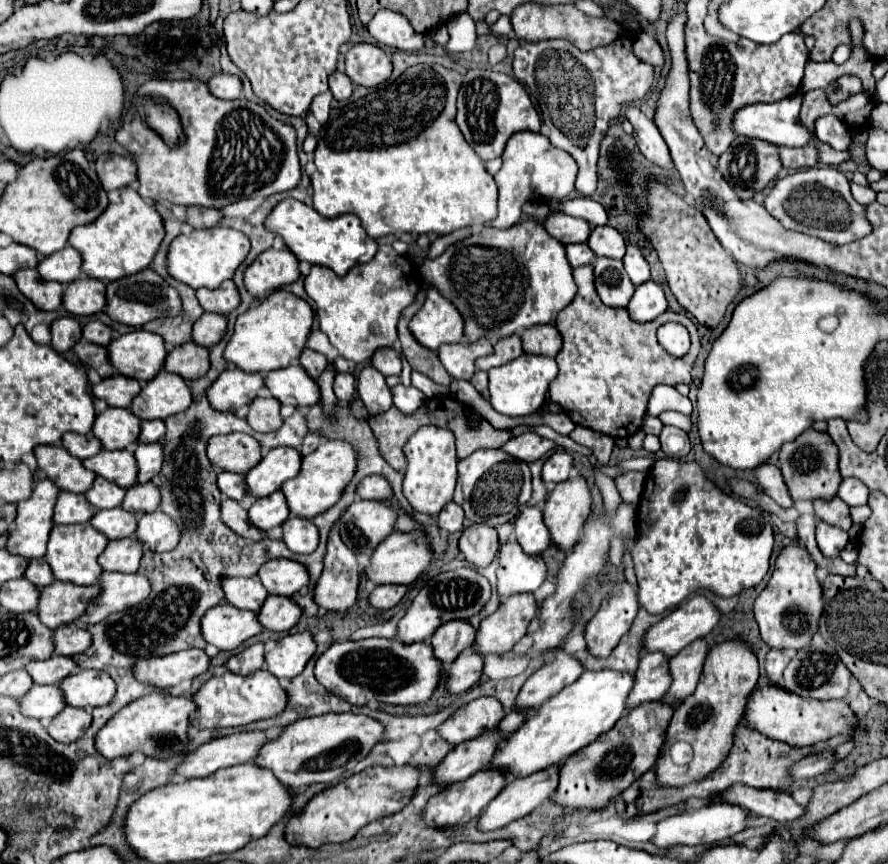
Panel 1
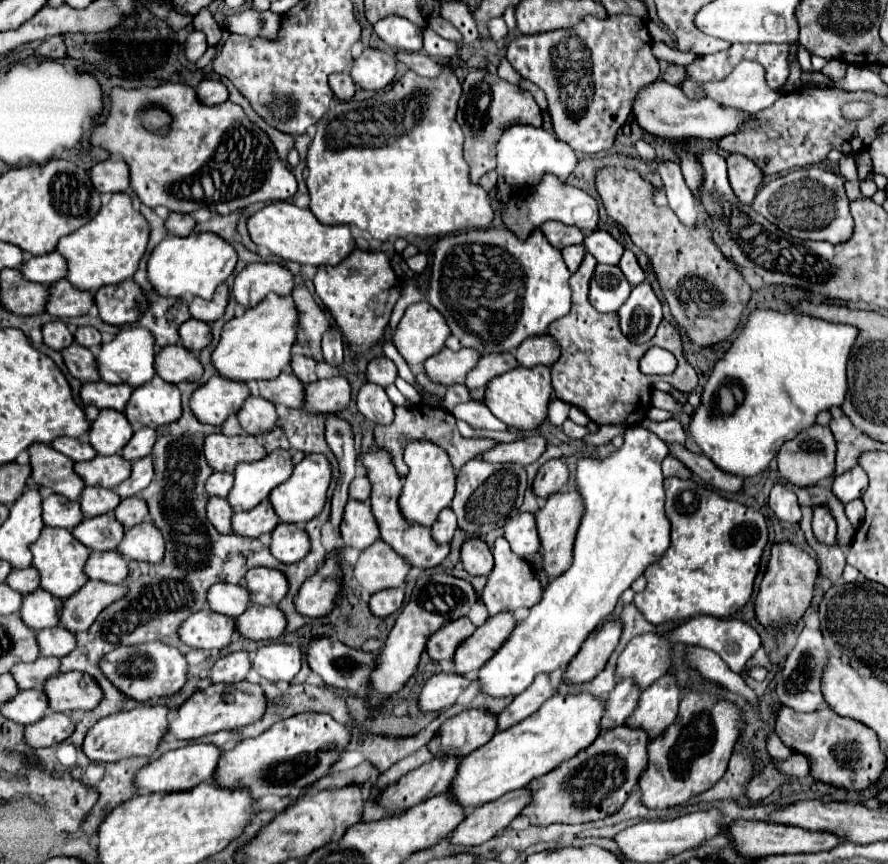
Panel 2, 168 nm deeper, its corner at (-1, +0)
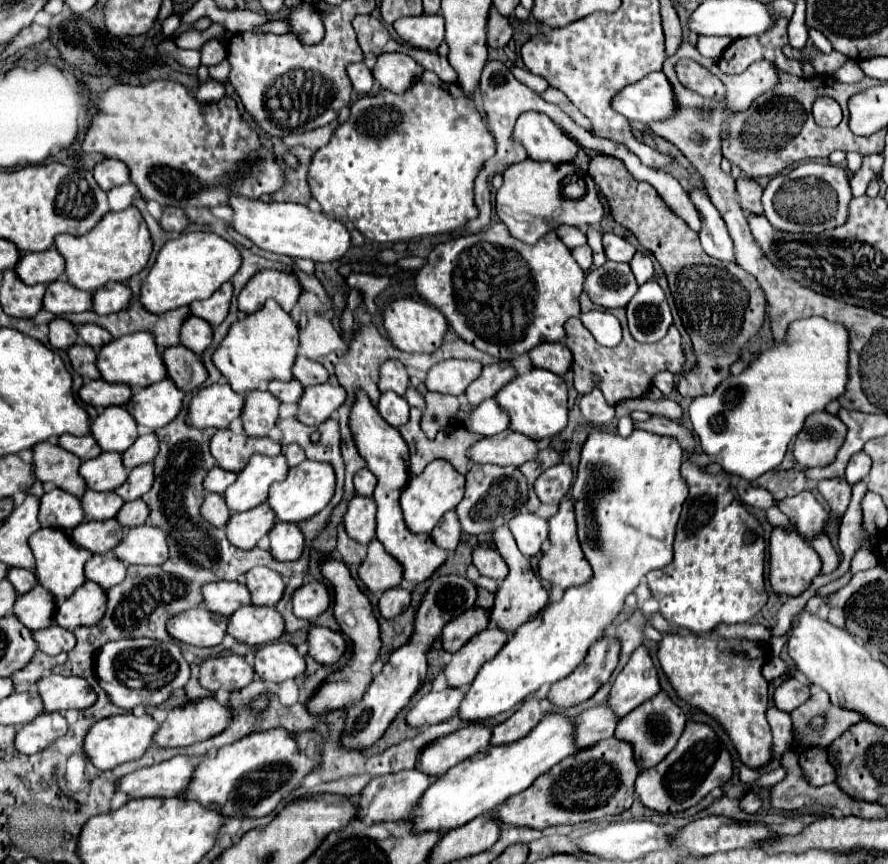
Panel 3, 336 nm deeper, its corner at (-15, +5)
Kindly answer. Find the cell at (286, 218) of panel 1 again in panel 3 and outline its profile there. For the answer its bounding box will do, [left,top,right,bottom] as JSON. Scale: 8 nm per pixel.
[230,195,350,261]

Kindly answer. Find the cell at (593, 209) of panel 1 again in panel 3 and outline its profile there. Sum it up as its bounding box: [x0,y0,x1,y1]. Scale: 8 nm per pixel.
[496,159,604,243]

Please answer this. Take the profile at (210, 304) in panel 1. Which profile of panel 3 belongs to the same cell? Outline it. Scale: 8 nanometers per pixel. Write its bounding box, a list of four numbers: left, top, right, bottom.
[190,283,232,325]

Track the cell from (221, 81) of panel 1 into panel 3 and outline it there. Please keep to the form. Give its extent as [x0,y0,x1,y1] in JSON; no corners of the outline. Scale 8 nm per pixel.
[196,79,226,103]

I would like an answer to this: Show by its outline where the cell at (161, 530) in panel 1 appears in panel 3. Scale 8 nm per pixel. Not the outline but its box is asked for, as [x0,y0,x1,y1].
[114,525,170,565]

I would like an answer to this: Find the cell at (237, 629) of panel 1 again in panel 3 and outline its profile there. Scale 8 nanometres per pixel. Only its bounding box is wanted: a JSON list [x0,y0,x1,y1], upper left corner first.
[168,607,228,647]

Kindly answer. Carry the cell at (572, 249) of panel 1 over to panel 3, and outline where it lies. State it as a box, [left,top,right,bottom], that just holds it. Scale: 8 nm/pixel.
[572,245,592,271]

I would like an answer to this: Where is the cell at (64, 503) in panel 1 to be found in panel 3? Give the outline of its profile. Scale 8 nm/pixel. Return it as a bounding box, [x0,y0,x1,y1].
[40,489,84,533]

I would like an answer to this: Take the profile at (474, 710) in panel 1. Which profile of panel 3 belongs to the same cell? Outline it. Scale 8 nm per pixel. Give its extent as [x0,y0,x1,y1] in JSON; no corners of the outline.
[418,725,492,775]

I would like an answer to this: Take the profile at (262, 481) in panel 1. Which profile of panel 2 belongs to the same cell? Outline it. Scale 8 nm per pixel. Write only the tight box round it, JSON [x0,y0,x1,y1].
[228,450,292,510]

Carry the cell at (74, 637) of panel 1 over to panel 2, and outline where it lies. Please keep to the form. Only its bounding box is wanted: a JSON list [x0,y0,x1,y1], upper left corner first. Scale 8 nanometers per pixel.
[36,626,74,658]

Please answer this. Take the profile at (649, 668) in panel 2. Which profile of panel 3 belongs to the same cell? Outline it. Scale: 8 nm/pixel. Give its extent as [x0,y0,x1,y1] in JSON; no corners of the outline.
[610,645,660,717]

